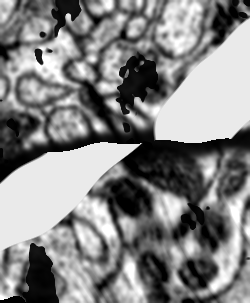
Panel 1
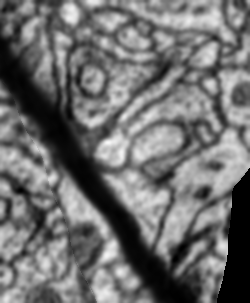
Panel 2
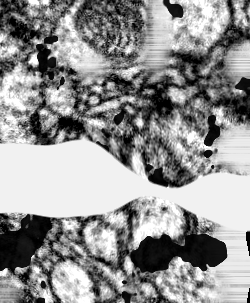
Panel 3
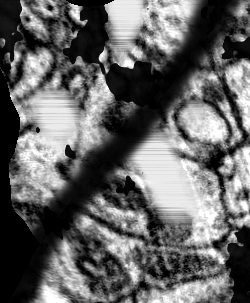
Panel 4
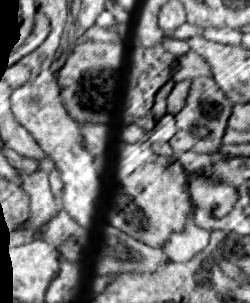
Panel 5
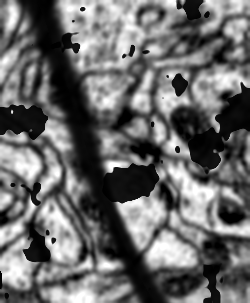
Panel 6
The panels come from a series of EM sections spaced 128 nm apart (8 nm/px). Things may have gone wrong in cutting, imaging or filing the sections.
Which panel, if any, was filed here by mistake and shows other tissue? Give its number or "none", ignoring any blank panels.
3

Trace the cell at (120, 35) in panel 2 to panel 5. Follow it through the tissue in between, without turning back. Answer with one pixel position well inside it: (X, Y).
(245, 75)

